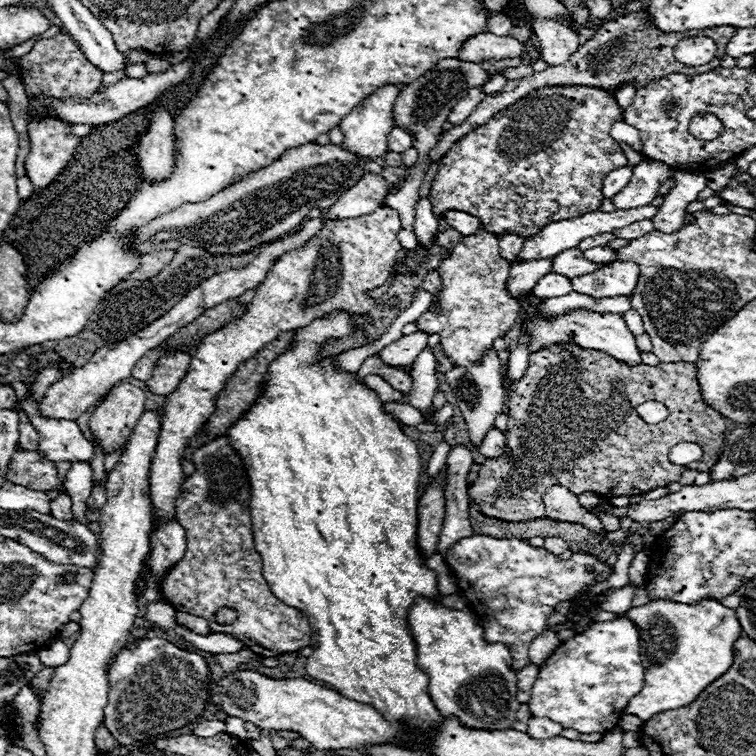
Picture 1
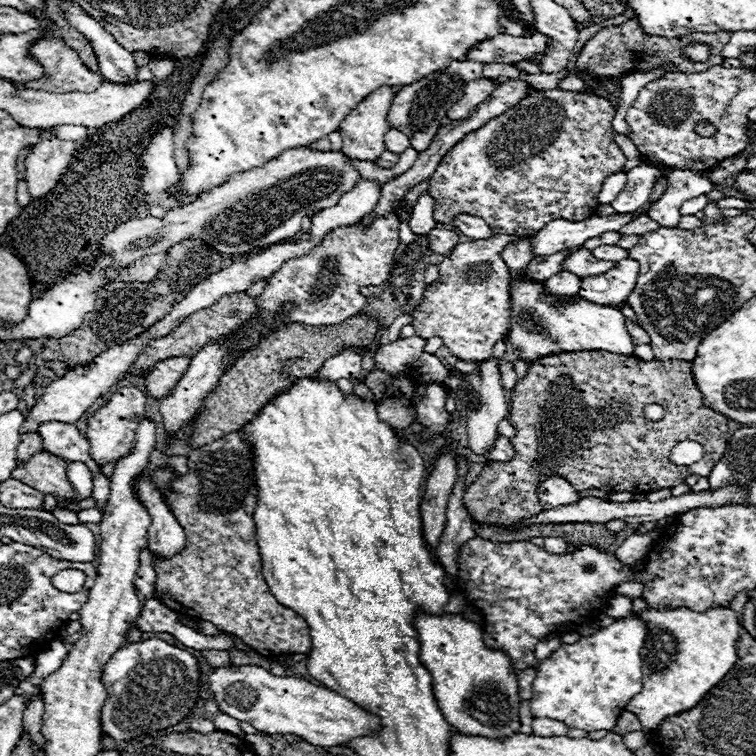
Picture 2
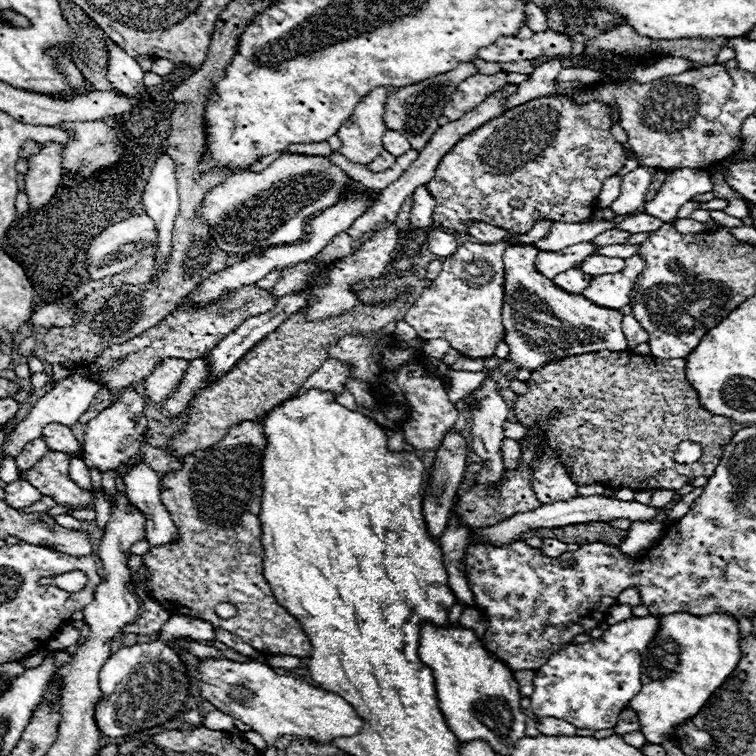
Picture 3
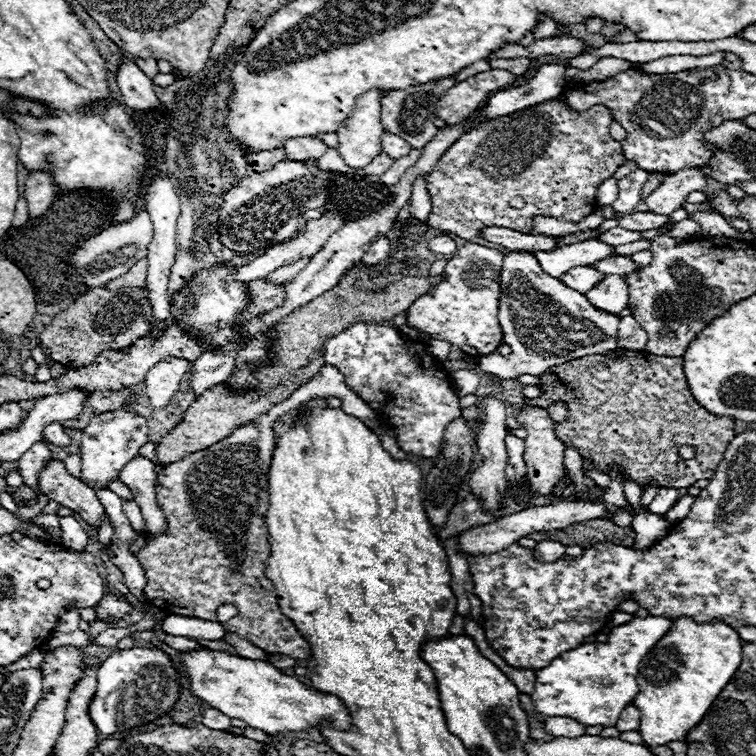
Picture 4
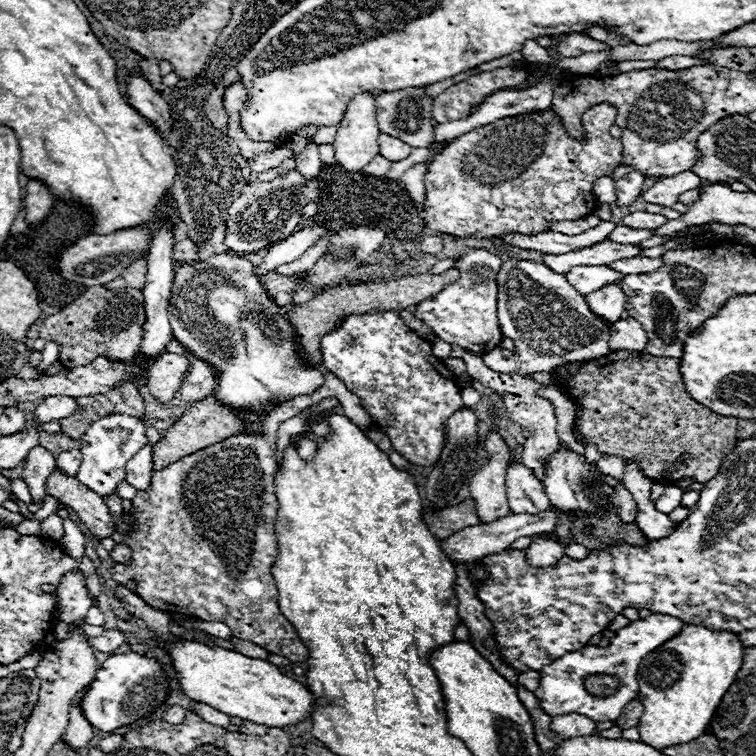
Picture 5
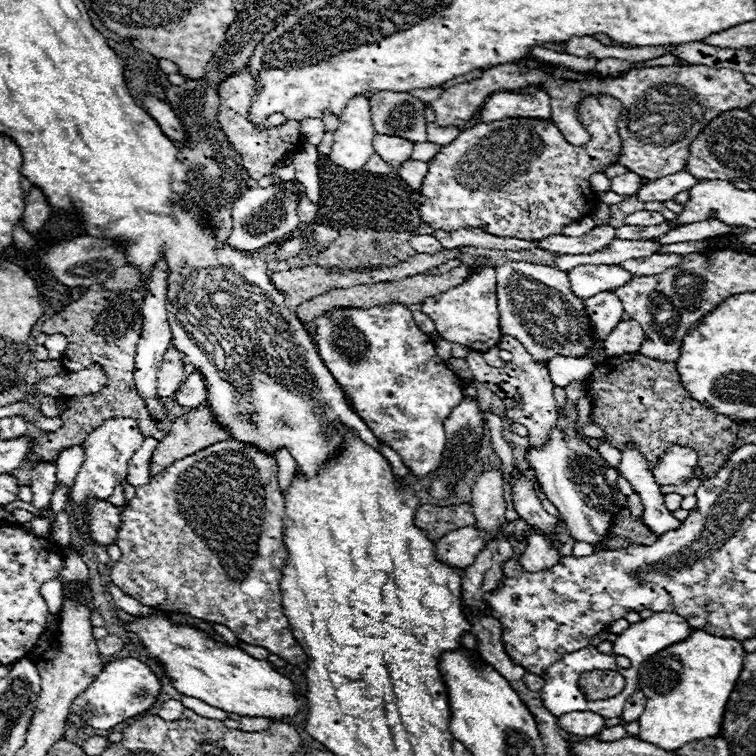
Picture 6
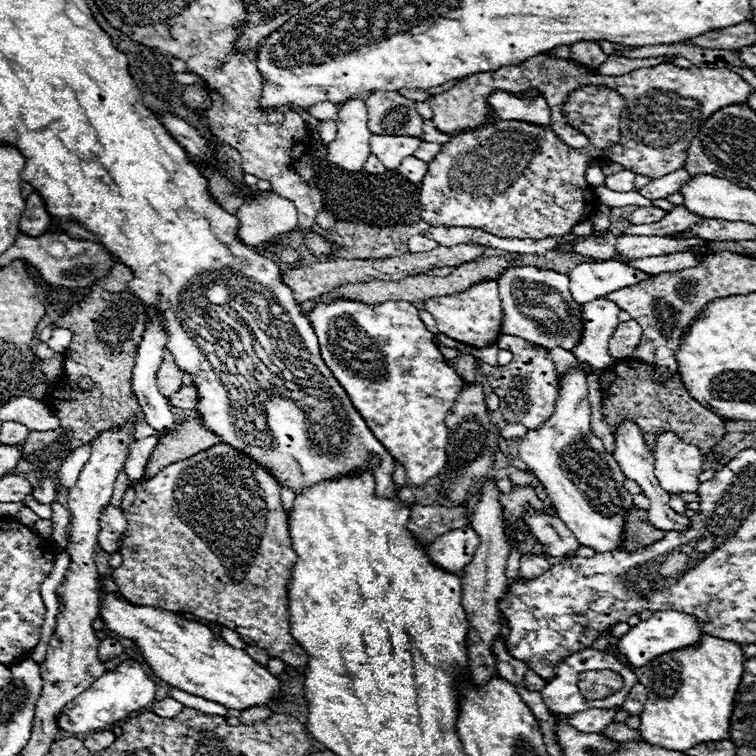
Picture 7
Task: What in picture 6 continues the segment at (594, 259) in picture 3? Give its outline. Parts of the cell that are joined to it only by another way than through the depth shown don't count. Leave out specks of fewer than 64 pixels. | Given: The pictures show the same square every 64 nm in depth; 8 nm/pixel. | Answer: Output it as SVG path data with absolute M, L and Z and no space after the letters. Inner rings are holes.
M652 254L648 258L634 258L620 262L620 266L636 276L654 276L670 266L676 266L678 260L680 260L678 254Z

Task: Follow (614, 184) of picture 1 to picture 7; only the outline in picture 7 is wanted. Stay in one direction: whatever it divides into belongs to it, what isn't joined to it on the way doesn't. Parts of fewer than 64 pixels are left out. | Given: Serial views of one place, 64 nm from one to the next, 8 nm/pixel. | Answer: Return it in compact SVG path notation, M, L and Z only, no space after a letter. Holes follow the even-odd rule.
M592 164L592 166L588 168L588 172L586 172L586 182L588 182L590 186L598 188L598 186L604 186L604 180L606 180L606 176L602 174L602 168L600 168L598 164Z

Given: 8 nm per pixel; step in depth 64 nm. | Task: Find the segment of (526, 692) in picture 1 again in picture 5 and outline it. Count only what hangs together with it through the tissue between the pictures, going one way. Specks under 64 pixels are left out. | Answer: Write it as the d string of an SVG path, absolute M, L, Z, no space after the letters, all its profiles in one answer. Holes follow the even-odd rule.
M534 670L518 674L518 684L522 684L530 692L534 692L538 688L538 682L540 682L540 678L538 678L538 672L534 672Z

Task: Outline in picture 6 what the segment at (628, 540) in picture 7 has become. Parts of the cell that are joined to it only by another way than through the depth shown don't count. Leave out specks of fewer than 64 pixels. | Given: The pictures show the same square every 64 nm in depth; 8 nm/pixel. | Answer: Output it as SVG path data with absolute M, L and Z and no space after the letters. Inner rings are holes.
M622 510L614 516L610 534L606 542L602 540L604 548L622 548L626 544L650 544L656 542L656 534L652 534L640 518L632 518L628 510Z

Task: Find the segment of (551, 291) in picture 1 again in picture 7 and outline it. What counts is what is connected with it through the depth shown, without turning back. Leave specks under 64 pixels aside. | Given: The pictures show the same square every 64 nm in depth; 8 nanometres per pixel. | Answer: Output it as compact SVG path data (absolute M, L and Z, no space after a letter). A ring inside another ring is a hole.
M586 262L570 270L570 292L580 304L586 304L598 296L606 296L618 288L632 286L642 278L650 278L640 270L632 270L624 262Z

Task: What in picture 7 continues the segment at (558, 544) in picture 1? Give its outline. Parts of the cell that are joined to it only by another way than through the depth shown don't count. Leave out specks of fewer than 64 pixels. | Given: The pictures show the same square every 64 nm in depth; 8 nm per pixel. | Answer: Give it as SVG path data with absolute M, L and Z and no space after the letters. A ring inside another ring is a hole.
M528 554L520 560L520 576L530 580L536 578L538 574L544 574L550 568L548 556L546 554Z

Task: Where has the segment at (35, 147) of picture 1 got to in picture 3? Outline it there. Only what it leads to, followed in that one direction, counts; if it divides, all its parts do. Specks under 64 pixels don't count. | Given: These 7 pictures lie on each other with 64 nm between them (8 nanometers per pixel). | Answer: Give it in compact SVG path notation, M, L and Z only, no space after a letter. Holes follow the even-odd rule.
M44 142L42 150L30 158L28 174L24 176L24 190L30 200L30 208L42 208L54 194L62 178L62 154L64 144Z

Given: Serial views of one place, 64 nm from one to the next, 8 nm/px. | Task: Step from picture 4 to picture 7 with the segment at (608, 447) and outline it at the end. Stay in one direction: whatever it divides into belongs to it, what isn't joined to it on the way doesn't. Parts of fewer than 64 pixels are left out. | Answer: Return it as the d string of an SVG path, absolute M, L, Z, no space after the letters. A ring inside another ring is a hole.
M622 358L618 364L602 370L598 380L602 388L602 414L612 434L616 434L618 424L628 418L638 424L650 452L654 452L656 448L656 438L662 432L672 430L682 442L696 446L704 458L714 456L714 446L726 434L724 420L696 402L684 388L678 374L674 374L668 382L658 382L656 378L652 378L654 368L654 364L646 364L636 358Z

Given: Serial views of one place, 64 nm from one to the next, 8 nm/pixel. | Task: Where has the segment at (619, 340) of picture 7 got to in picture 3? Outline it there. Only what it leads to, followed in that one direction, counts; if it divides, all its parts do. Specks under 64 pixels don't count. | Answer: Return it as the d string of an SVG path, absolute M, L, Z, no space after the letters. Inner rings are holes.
M632 314L622 318L622 330L626 332L626 338L630 338L630 348L636 348L642 342L648 342L648 334L644 332L644 328L636 322L636 318Z

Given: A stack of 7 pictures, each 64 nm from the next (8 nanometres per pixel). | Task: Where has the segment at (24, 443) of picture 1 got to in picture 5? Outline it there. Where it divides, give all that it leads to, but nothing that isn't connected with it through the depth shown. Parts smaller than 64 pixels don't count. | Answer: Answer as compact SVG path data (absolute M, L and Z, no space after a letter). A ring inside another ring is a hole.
M34 446L24 458L24 482L36 502L42 502L46 496L46 476L52 474L56 462L44 446Z

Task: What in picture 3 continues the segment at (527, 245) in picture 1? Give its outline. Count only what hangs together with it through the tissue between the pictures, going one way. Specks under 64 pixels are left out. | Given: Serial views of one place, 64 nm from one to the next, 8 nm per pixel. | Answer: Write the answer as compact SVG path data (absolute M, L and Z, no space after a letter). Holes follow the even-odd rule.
M590 220L582 224L568 224L568 222L554 222L550 232L534 242L534 246L542 252L558 252L562 248L568 248L572 244L590 242L594 236L616 228L618 224L614 220Z

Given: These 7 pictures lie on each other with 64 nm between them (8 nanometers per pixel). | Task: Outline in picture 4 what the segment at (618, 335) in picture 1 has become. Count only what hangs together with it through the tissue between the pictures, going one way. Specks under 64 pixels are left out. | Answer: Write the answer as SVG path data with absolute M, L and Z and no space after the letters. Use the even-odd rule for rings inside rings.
M508 252L504 256L500 282L502 282L502 294L500 294L498 320L500 320L500 326L502 326L502 332L504 332L504 342L512 348L512 352L508 356L490 354L490 358L488 358L490 366L480 366L480 370L474 370L474 372L472 370L452 372L450 378L452 378L454 394L458 398L474 394L482 374L496 374L500 378L518 378L520 374L542 374L550 366L556 366L556 364L562 364L562 362L568 362L568 360L574 360L574 358L590 356L590 354L604 354L608 350L618 348L620 316L594 308L588 302L586 296L578 294L576 290L570 290L568 286L562 286L562 282L558 282L558 278L550 278L538 266L534 252Z

